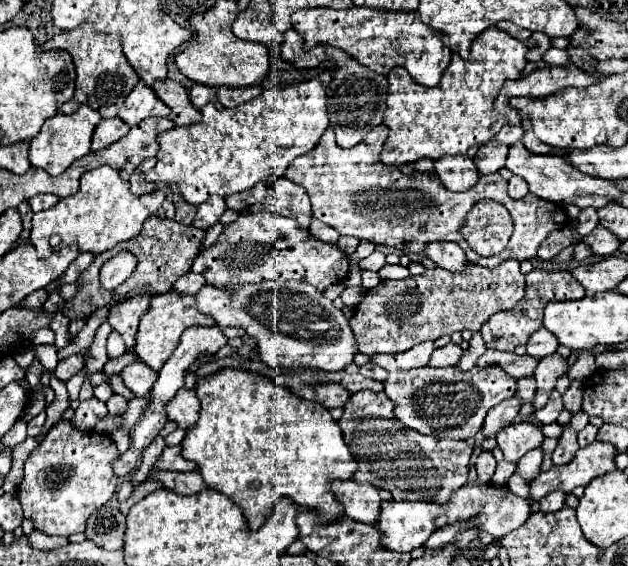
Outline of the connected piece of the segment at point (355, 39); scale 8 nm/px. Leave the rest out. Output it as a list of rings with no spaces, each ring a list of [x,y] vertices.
[[[329,7],[301,9],[291,17],[293,29],[303,39],[303,49],[309,51],[315,45],[331,45],[361,65],[379,75],[387,75],[393,67],[405,67],[407,73],[421,85],[433,87],[439,83],[445,67],[451,61],[451,51],[437,35],[421,23],[419,13],[395,13],[395,11],[369,11],[369,7],[351,7],[349,11],[329,11]]]

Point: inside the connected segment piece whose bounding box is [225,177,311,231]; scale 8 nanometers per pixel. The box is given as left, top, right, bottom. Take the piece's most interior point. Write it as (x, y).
(279, 196)

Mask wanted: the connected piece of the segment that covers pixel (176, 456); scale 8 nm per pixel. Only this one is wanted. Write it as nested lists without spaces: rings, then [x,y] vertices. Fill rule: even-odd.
[[[165,447],[165,451],[161,453],[161,457],[155,461],[153,469],[155,471],[179,471],[179,473],[187,473],[187,471],[197,471],[197,463],[187,461],[181,455],[181,447]]]

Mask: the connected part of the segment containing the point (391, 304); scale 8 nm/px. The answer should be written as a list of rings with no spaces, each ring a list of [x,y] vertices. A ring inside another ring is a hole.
[[[507,259],[501,265],[493,269],[469,265],[469,271],[463,271],[461,275],[449,273],[441,267],[437,269],[427,269],[423,275],[413,275],[403,281],[381,281],[377,287],[369,289],[363,297],[363,301],[357,305],[355,315],[349,319],[359,351],[365,355],[373,353],[401,353],[411,349],[417,343],[423,341],[435,341],[441,335],[451,335],[455,331],[481,331],[481,325],[489,321],[491,315],[499,311],[507,311],[513,305],[519,303],[525,295],[525,275],[519,271],[519,261],[517,259]]]

